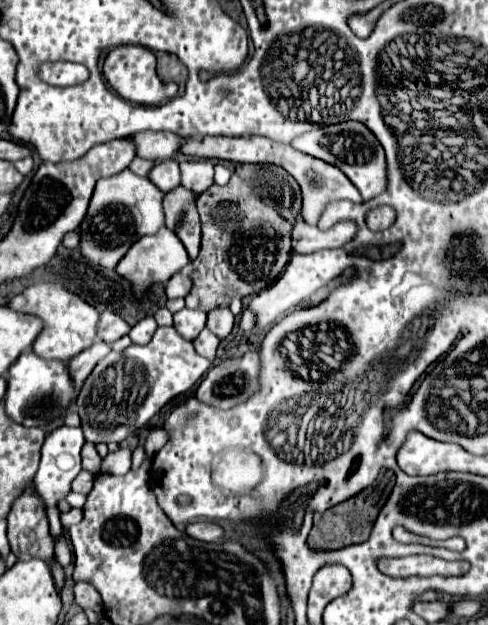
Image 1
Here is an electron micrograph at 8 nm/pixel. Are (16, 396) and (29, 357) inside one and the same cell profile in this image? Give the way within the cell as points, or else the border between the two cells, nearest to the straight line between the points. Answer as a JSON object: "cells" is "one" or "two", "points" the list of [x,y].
{"cells":"one","points":[[29,385]]}

